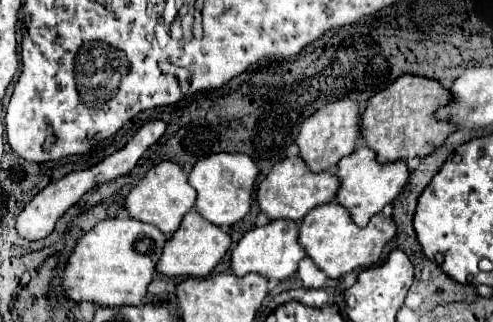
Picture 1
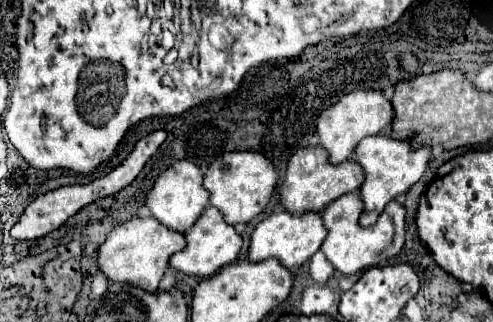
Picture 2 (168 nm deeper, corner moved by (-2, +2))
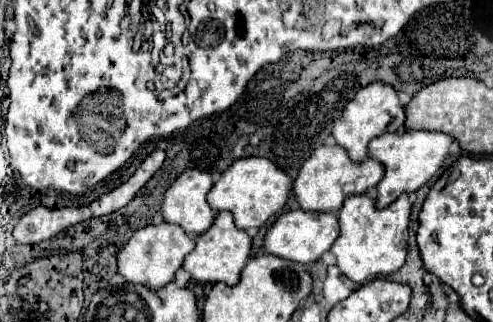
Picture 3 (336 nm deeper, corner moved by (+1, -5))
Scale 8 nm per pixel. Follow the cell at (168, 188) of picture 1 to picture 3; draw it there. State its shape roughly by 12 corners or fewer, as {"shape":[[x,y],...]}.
{"shape":[[186,169],[166,189],[162,217],[198,237],[212,221],[212,177]]}

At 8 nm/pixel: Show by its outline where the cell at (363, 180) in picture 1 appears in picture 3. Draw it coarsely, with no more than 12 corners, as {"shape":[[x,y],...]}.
{"shape":[[434,131],[376,137],[384,167],[376,207],[414,193],[438,171],[452,137]]}

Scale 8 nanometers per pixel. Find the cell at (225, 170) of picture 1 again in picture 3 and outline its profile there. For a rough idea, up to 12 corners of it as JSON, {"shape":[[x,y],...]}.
{"shape":[[244,157],[208,193],[238,229],[284,207],[292,179],[270,159]]}

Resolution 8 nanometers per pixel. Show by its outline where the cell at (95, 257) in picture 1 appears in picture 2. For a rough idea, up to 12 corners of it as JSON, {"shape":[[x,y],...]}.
{"shape":[[157,218],[115,226],[99,250],[109,282],[155,292],[185,234]]}

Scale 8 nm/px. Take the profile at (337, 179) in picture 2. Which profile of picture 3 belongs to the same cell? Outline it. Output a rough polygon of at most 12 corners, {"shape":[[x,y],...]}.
{"shape":[[318,147],[292,189],[300,209],[338,213],[384,171],[352,163],[342,147]]}

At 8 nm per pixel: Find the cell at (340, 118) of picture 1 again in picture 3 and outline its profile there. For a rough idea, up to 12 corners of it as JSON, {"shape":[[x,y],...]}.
{"shape":[[370,83],[332,123],[352,161],[404,125],[394,87]]}

